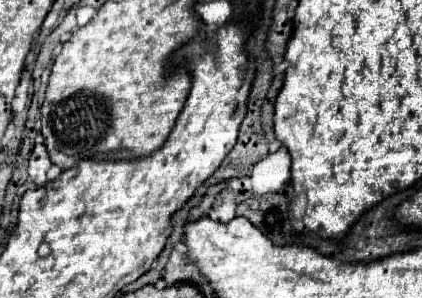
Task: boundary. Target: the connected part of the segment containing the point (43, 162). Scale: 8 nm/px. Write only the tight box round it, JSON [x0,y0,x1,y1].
[29,144,51,186]

